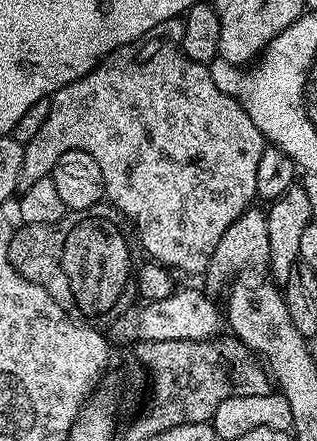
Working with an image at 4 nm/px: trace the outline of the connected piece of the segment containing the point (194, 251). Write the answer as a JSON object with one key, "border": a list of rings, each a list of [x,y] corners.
{"border":[[[175,17],[164,21],[134,43],[116,48],[111,55],[107,55],[105,59],[97,63],[84,77],[61,87],[50,99],[51,108],[48,111],[48,117],[44,120],[44,125],[40,126],[36,135],[24,145],[22,181],[23,184],[28,184],[53,176],[56,161],[60,161],[60,157],[64,153],[69,151],[92,153],[92,157],[96,157],[96,161],[100,165],[100,173],[104,177],[105,198],[111,199],[138,226],[138,239],[142,242],[143,249],[150,254],[147,256],[153,262],[160,263],[163,267],[171,268],[175,272],[183,271],[186,275],[201,276],[212,261],[212,253],[216,253],[216,245],[220,245],[220,237],[224,237],[228,225],[232,225],[258,199],[256,168],[260,165],[260,153],[264,153],[268,144],[260,133],[260,129],[256,129],[256,121],[252,121],[252,117],[248,117],[245,109],[229,93],[220,93],[220,89],[216,89],[216,81],[212,81],[209,66],[192,61],[184,54],[182,51],[183,37],[184,25],[181,18]]]}

